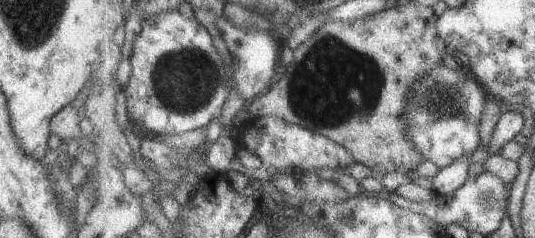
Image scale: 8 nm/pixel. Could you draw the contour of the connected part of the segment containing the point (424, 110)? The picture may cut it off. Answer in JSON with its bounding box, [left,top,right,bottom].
[408,64,487,169]

